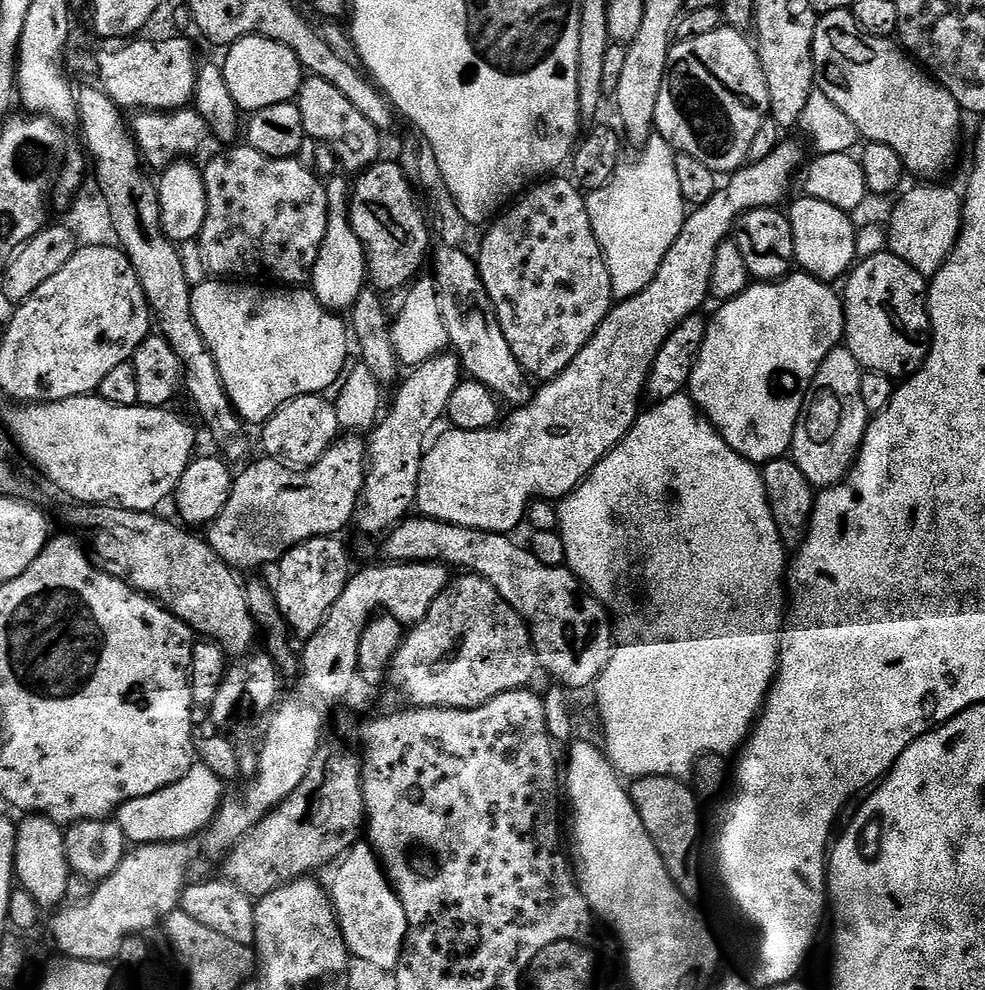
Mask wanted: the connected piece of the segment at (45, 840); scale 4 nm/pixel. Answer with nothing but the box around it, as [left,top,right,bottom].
[15,814,70,906]

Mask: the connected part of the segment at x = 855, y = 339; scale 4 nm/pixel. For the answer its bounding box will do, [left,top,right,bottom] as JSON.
[842,250,932,382]

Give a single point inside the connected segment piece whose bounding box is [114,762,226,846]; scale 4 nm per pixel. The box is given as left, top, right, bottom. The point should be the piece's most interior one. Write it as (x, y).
(177, 811)

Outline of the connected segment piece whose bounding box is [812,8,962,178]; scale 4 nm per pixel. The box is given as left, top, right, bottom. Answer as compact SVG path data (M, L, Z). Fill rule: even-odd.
M843 8L825 12L817 19L812 61L818 91L826 94L826 98L830 98L830 102L834 102L834 106L838 106L838 110L842 110L842 114L854 122L865 141L890 146L890 150L902 158L909 173L917 172L920 176L928 176L924 178L932 178L935 172L942 171L951 162L956 152L956 139L960 136L960 103L952 97L950 90L932 79L899 43L866 34L852 17L851 11Z

